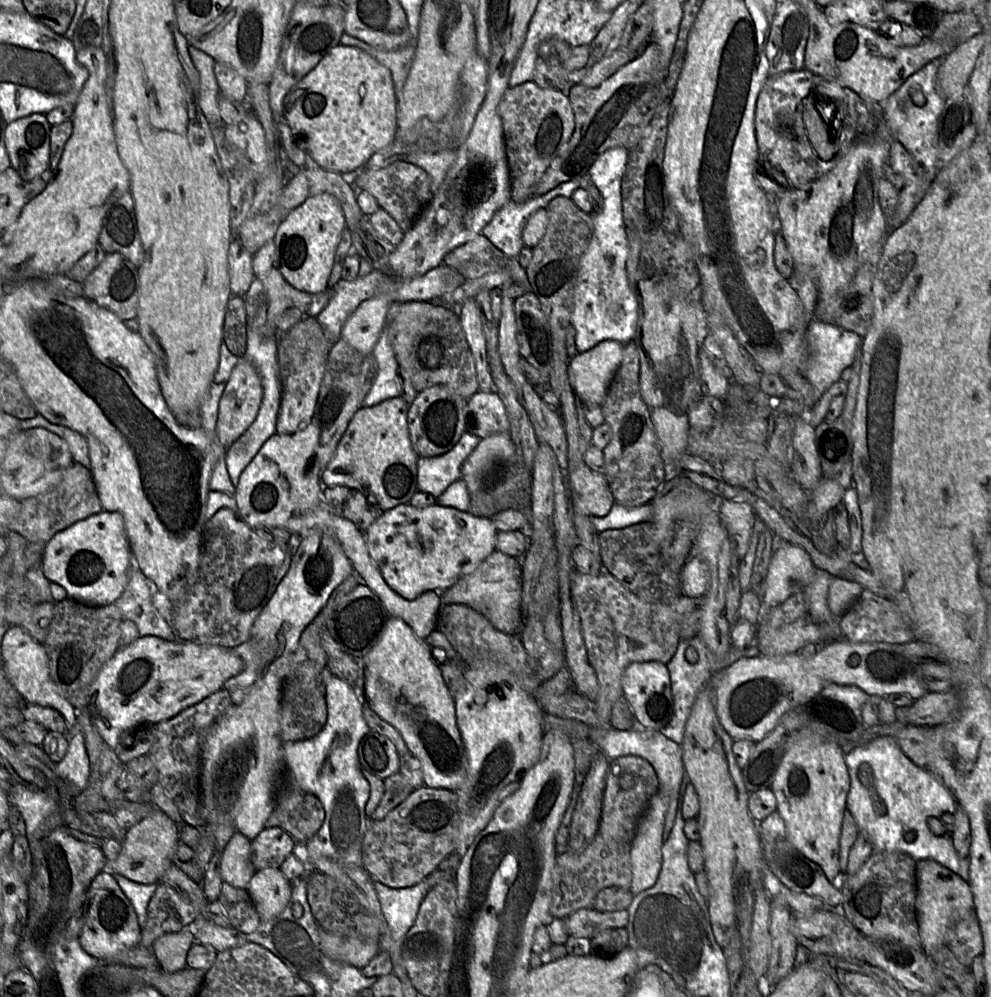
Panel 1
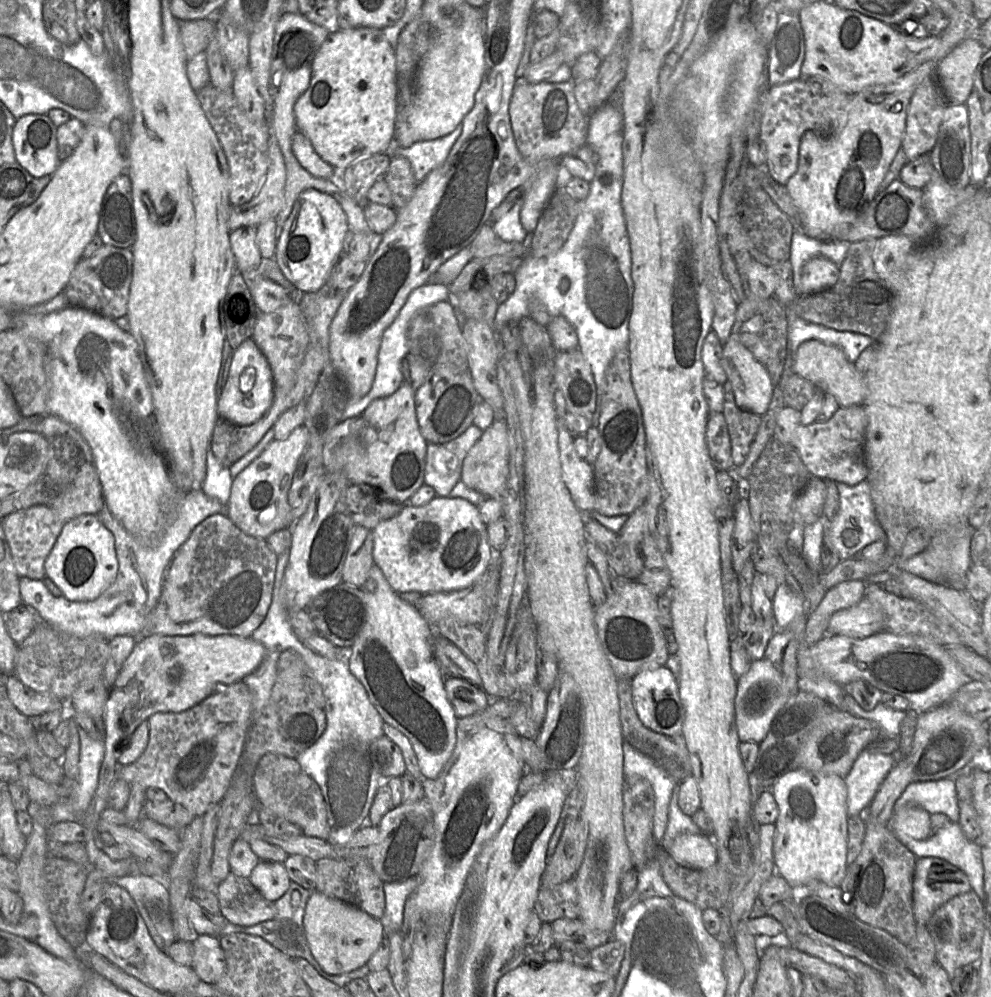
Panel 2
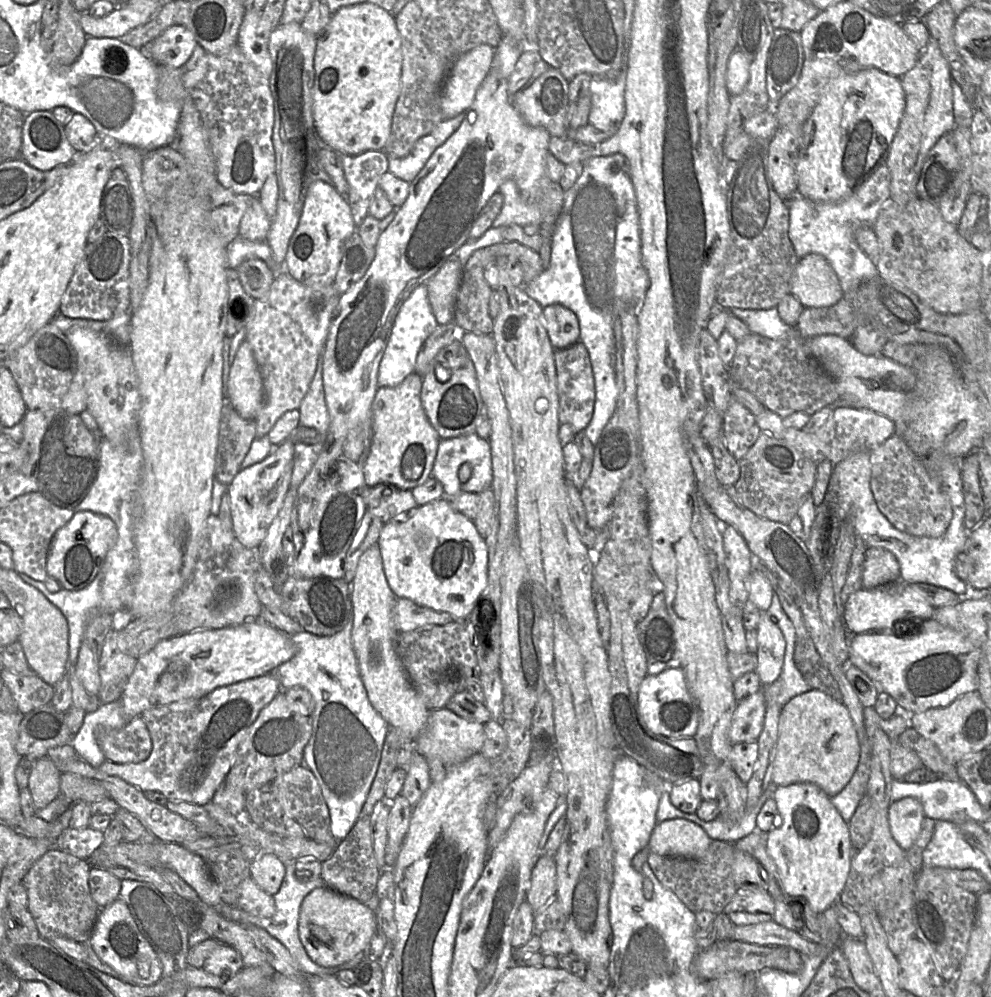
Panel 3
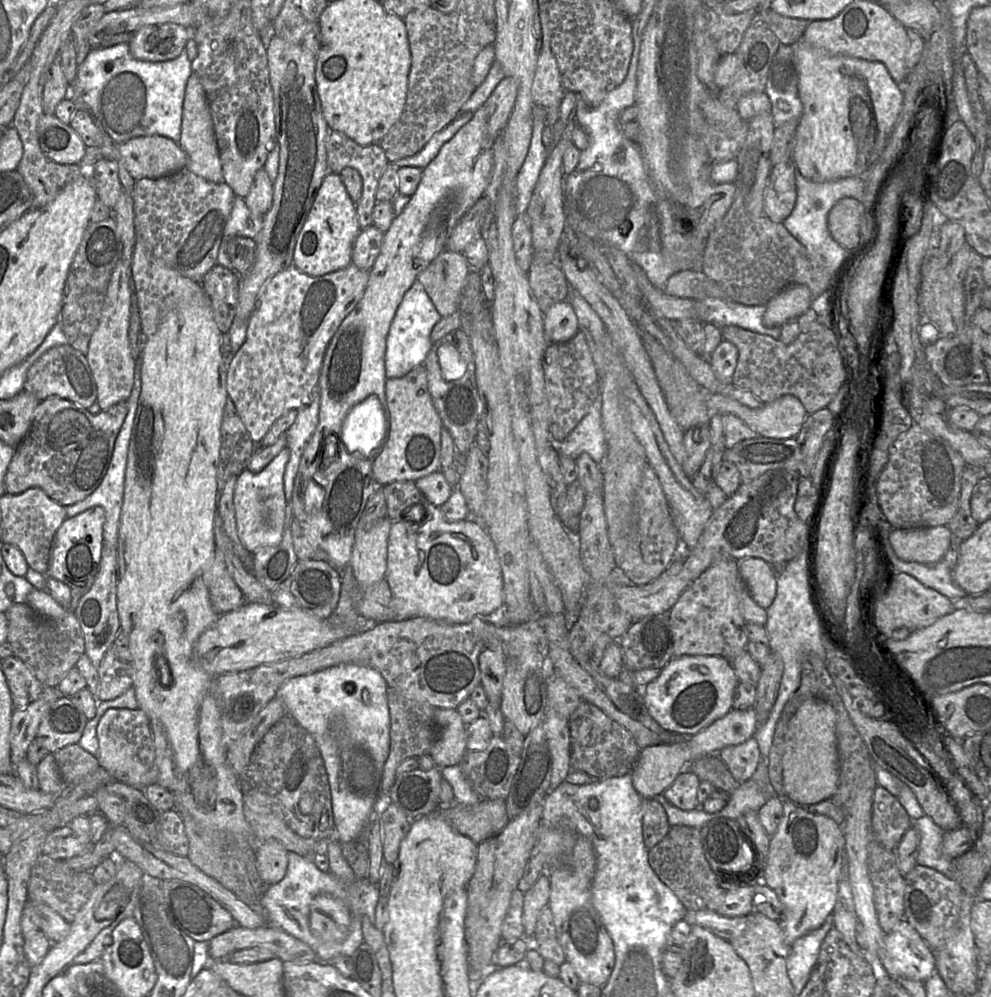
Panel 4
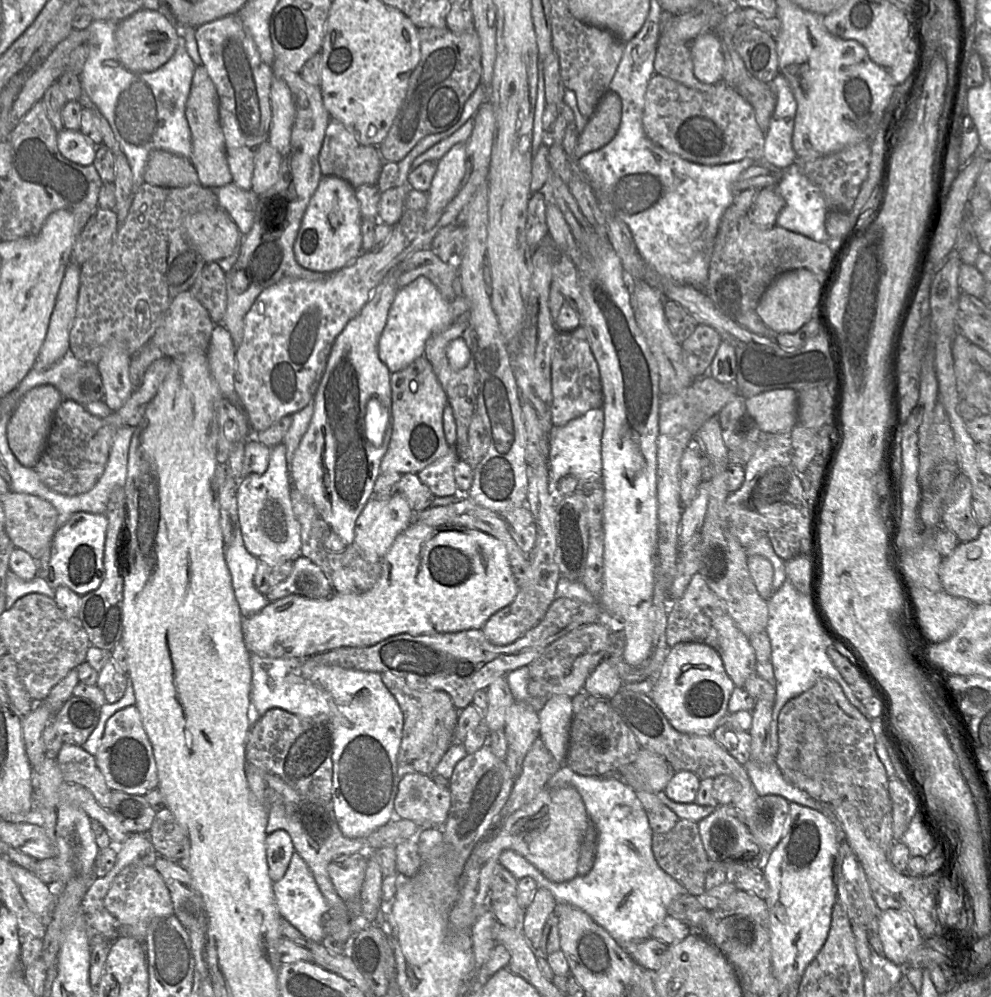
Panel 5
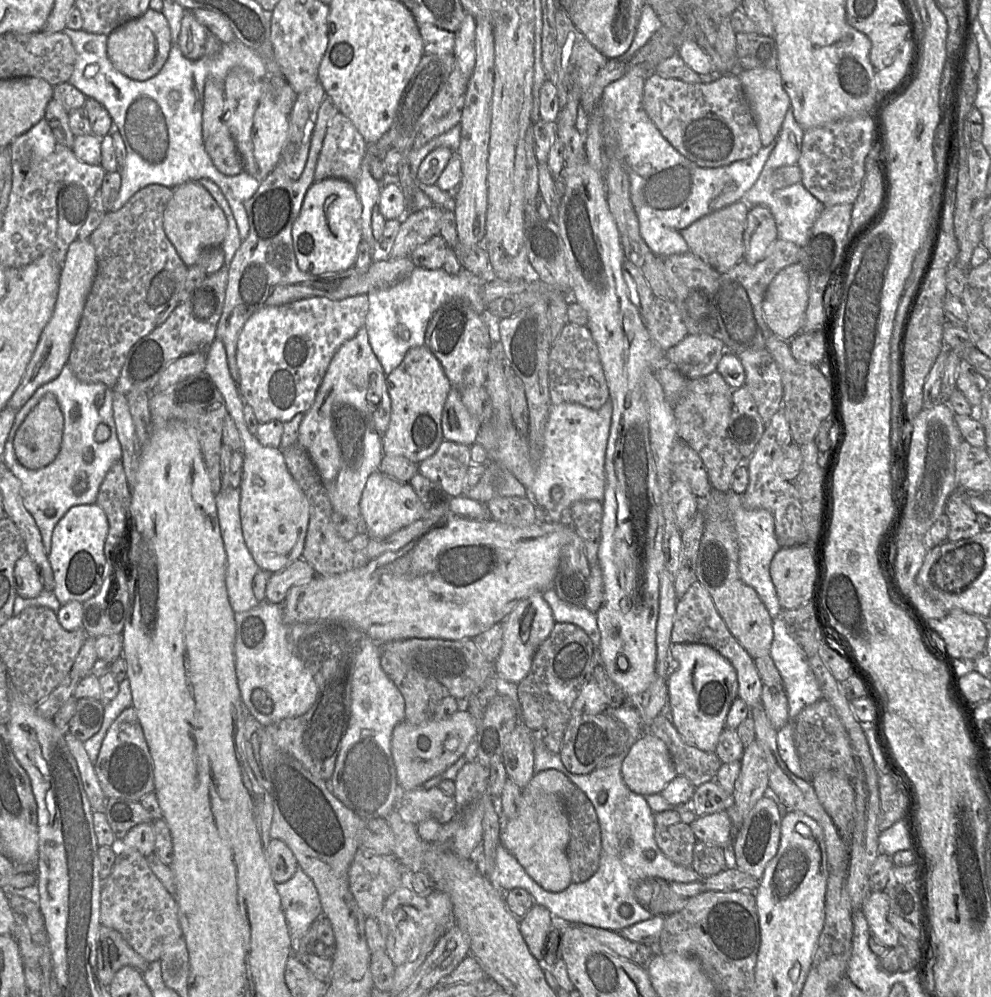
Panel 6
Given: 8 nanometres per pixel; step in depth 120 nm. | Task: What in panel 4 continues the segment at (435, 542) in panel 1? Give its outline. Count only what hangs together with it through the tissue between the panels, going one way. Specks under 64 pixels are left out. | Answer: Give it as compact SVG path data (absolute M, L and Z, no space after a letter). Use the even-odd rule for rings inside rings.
M431 503L424 507L425 518L420 522L392 521L385 580L392 594L394 621L428 618L449 624L465 624L475 618L500 613L504 609L502 570L495 545L484 526L474 518L448 521L440 507Z

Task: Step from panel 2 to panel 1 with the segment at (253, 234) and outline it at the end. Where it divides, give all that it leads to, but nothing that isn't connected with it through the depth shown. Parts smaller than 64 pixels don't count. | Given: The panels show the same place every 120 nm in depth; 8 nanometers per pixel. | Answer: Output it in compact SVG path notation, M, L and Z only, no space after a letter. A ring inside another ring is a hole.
M231 239L227 260L230 291L233 295L244 297L255 278L253 255L239 239Z

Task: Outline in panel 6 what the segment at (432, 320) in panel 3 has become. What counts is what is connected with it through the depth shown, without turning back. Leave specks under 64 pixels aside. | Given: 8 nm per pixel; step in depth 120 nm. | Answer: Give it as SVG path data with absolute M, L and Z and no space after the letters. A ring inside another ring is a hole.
M417 266L411 275L395 286L370 292L368 294L369 310L366 319L366 328L370 344L382 364L385 374L388 375L396 369L411 348L425 345L426 332L433 315L448 301L454 298L467 298L475 307L478 314L484 312L485 304L481 293L484 284L485 282L480 277L464 268L461 268L458 274L451 275L444 268L425 269Z

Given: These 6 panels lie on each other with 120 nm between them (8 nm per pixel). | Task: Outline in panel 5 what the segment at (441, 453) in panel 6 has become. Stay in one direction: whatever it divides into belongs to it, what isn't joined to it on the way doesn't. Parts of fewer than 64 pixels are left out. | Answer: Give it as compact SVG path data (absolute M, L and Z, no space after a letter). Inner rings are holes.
M453 446L443 457L422 469L418 476L435 497L455 496L459 493L454 471L459 458Z

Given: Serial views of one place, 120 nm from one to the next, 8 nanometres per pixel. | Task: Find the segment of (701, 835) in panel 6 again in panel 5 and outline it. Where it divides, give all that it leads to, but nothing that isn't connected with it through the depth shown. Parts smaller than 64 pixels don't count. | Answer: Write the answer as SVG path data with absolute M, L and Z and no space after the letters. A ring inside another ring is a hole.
M731 803L717 805L713 813L700 820L697 825L703 847L710 861L718 863L750 862L751 858L760 853L748 827L740 819Z

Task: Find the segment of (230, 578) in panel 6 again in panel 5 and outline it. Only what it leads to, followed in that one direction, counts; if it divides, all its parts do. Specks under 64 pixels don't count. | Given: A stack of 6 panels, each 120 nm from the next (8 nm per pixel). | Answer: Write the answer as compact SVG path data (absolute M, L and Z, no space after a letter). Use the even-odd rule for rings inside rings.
M240 528L232 542L227 546L224 544L224 557L241 615L247 617L258 613L269 601L254 585L258 559L245 548Z

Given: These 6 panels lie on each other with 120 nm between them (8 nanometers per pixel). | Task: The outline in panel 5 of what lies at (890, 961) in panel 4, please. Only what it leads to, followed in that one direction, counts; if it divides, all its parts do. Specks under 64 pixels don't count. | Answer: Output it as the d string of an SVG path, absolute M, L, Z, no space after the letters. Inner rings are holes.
M905 910L880 911L877 932L883 946L883 955L899 966L908 963L910 956L925 940L911 915Z

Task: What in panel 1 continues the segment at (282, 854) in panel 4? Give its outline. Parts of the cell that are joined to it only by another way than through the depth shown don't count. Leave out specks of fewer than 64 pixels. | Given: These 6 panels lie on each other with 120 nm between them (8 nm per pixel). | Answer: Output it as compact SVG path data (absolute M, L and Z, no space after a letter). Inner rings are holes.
M280 868L256 870L247 890L262 921L278 916L291 900L291 881Z

